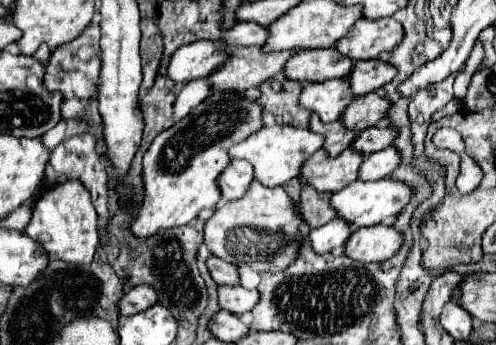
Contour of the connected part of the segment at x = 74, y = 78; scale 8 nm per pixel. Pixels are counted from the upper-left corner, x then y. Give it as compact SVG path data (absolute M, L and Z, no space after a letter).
M91 22L75 40L59 46L51 52L51 58L45 66L45 88L49 92L61 92L65 100L69 98L91 98L99 84L101 72L101 46L99 46L101 30L97 22Z

